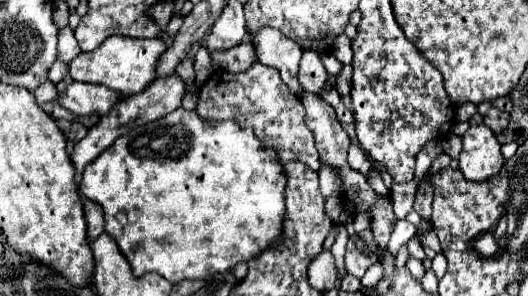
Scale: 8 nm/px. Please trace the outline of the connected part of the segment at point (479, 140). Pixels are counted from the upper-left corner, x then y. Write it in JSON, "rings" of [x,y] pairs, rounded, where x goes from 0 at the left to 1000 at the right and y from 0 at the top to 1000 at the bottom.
{"rings":[[[919,422],[888,429],[877,456],[877,510],[869,530],[869,571],[888,611],[922,611],[949,578],[956,530],[949,524],[949,483]]]}

